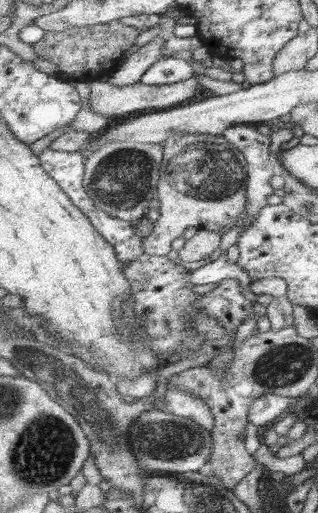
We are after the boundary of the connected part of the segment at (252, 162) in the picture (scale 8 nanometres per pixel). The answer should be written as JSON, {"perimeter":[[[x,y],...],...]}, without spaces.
{"perimeter":[[[250,125],[229,127],[223,131],[223,136],[243,152],[248,163],[247,219],[243,221],[243,228],[238,235],[241,237],[267,206],[267,196],[273,193],[269,179],[278,173],[278,169],[271,154],[270,136],[257,132]]]}

